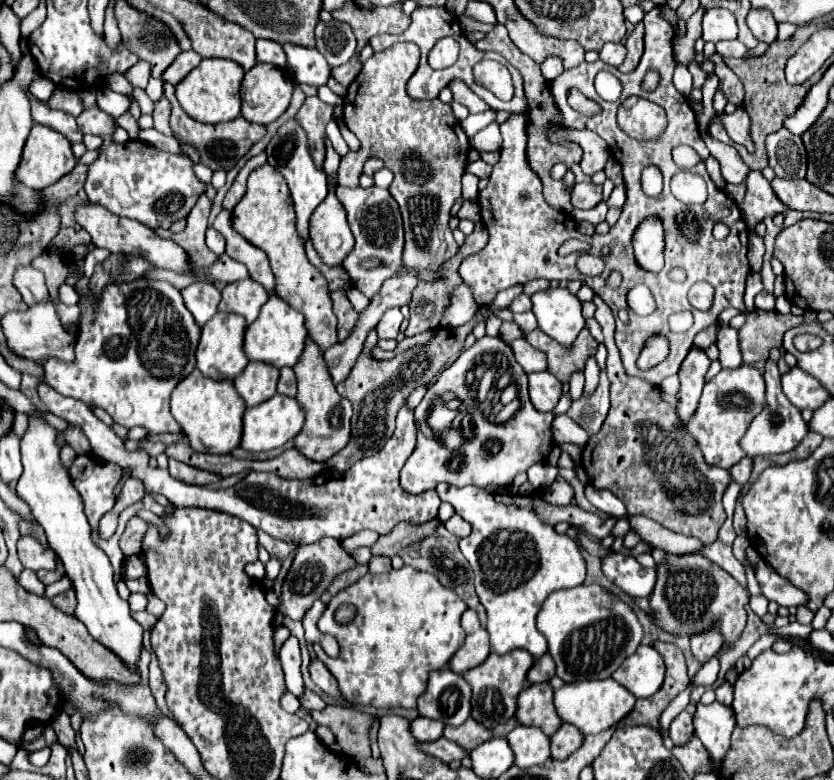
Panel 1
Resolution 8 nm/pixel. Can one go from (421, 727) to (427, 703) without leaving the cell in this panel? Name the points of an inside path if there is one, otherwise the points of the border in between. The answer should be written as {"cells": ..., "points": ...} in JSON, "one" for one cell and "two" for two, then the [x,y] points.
{"cells":"two","points":[[416,714],[419,714],[420,716],[425,716],[426,718],[431,718],[432,720],[439,720],[440,722],[443,722],[445,725]]}

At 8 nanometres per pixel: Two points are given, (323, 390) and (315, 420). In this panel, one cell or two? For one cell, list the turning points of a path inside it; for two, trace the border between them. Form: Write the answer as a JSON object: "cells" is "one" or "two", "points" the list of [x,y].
{"cells":"one","points":[[322,412]]}

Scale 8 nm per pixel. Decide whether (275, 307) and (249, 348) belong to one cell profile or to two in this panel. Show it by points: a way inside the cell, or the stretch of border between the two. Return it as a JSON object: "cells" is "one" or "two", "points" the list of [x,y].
{"cells":"one","points":[[264,312],[250,344]]}

